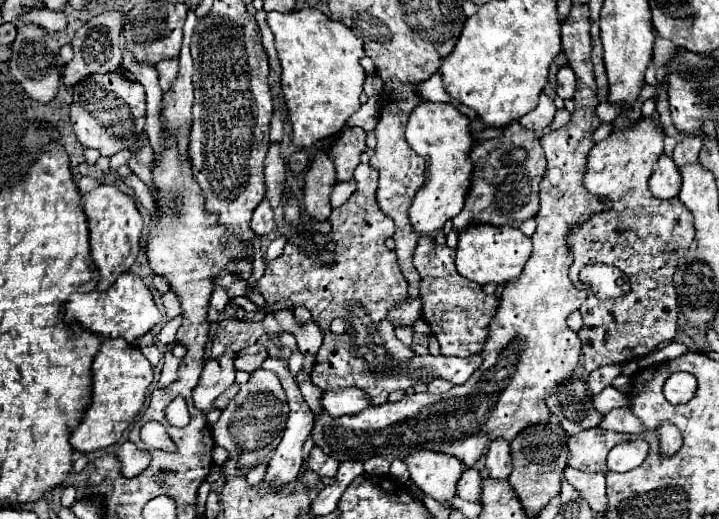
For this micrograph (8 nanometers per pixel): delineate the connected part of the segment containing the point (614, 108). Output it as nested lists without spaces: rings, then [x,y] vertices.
[[[602,100],[596,112],[598,112],[598,118],[600,118],[602,122],[612,122],[612,120],[616,120],[616,116],[620,114],[620,110],[622,110],[620,104],[612,104],[610,100]]]

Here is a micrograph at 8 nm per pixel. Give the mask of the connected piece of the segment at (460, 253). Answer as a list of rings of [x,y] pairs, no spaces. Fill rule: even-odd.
[[[472,224],[464,228],[458,236],[456,246],[456,268],[458,272],[478,284],[504,284],[516,280],[532,254],[532,240],[524,236],[514,226],[490,226],[490,224]]]

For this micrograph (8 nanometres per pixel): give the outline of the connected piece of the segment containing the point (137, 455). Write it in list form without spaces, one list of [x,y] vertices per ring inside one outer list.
[[[124,442],[118,448],[118,458],[122,462],[122,474],[126,478],[136,478],[150,464],[150,456],[146,450],[138,450],[132,442]]]

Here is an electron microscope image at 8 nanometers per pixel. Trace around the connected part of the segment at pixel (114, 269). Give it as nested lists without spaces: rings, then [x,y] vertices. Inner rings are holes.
[[[100,184],[96,190],[88,192],[82,196],[80,206],[86,214],[88,220],[88,230],[90,230],[90,256],[98,268],[100,280],[98,280],[98,290],[104,292],[108,290],[116,278],[124,272],[130,270],[134,264],[138,250],[140,250],[140,234],[142,234],[142,216],[134,204],[134,200],[120,192],[116,186],[106,186]]]

